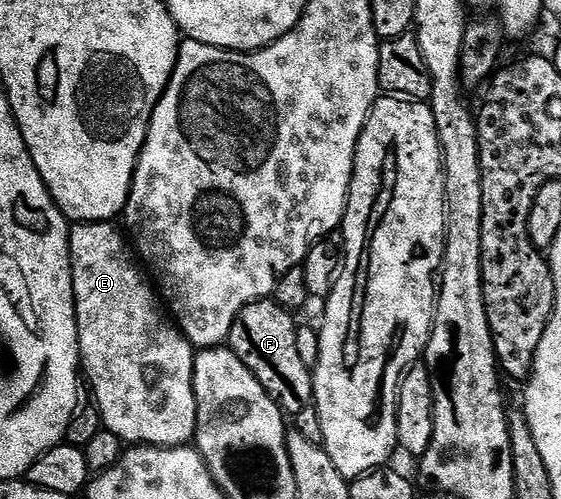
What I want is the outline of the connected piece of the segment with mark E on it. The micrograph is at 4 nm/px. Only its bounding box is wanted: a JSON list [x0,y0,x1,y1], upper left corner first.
[70,222,196,448]

